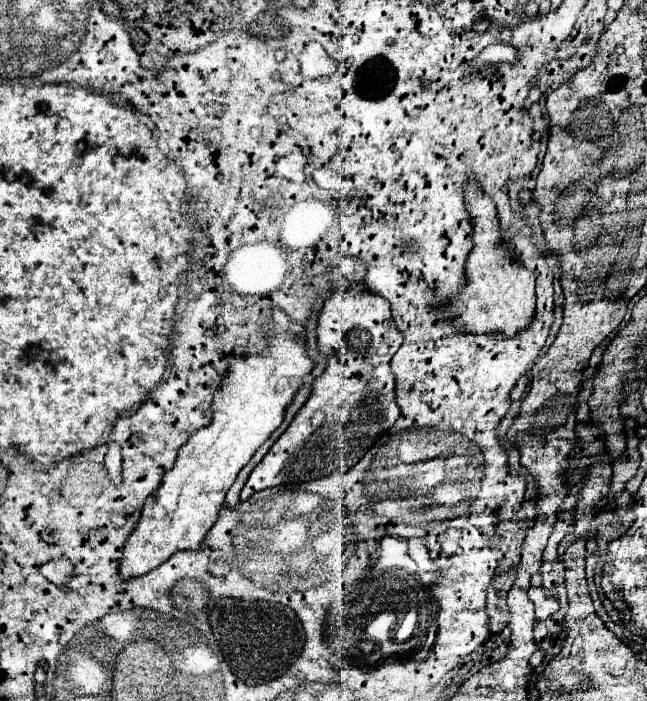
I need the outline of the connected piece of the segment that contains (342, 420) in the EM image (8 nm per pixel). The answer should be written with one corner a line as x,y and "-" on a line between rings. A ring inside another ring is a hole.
366,289
334,293
320,311
316,335
318,349
328,357
328,367
314,379
312,393
290,427
250,473
240,501
270,487
308,483
352,469
400,415
394,401
396,391
390,359
400,349
404,337
396,327
390,315
390,303
384,297

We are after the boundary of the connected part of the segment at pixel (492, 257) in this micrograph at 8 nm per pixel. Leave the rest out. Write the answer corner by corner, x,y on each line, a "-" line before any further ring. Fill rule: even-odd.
476,181
464,185
464,201
470,213
470,223
474,229
472,251
466,261
466,287
448,299
448,309
444,317
454,319
454,327
460,333
488,335
498,333
500,337
516,337
522,333
536,315
536,275
520,265
516,253
508,251
502,243
502,231
498,227
498,211
492,197
488,197

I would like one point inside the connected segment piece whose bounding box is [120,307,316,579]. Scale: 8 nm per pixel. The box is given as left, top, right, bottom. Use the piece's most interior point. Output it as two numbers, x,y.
251,404

